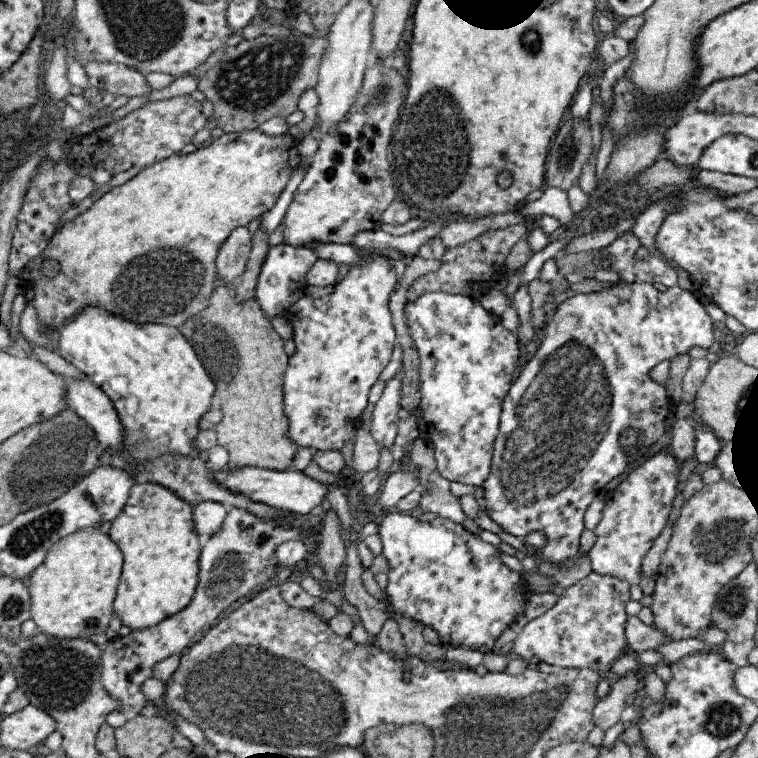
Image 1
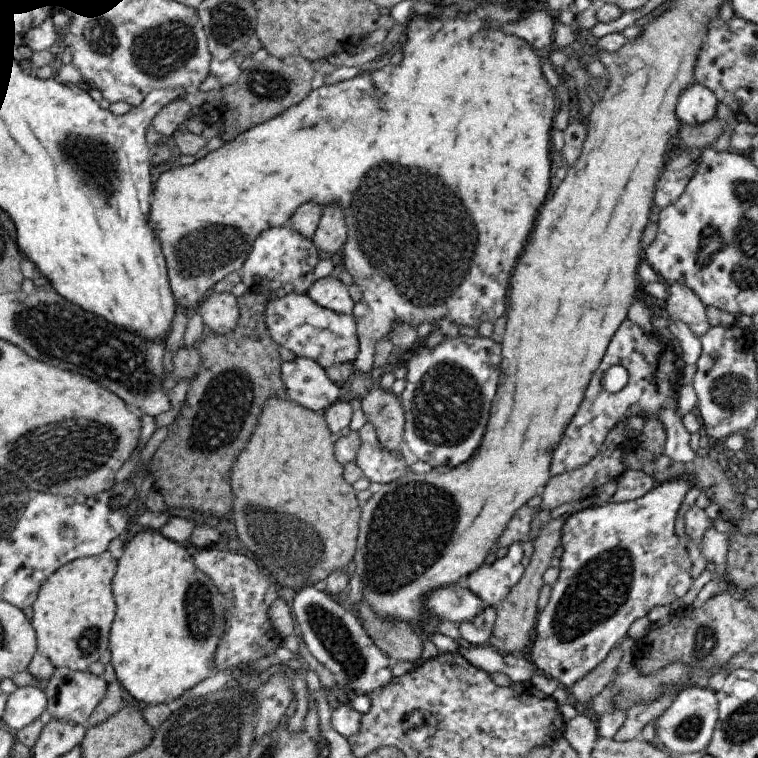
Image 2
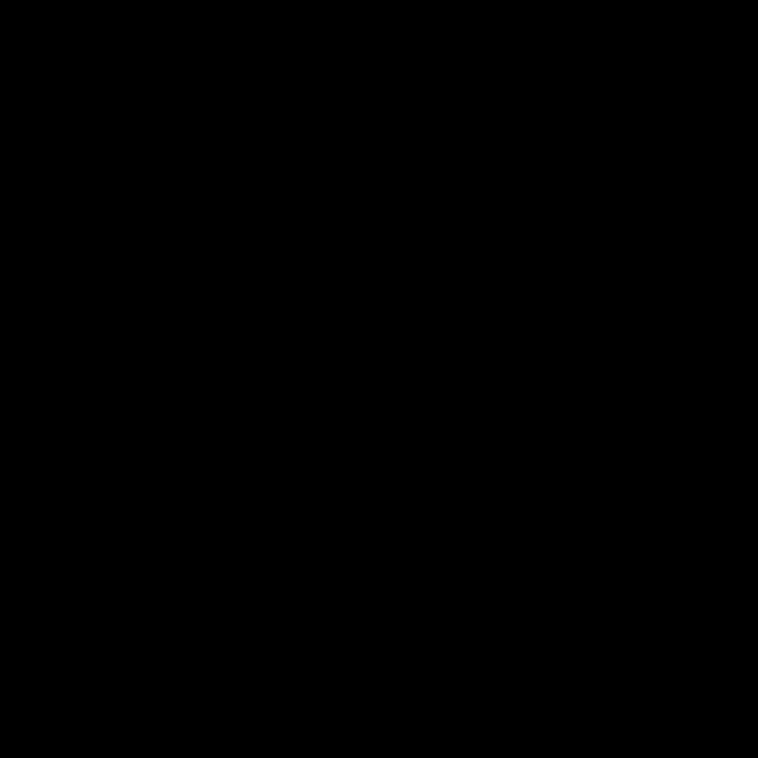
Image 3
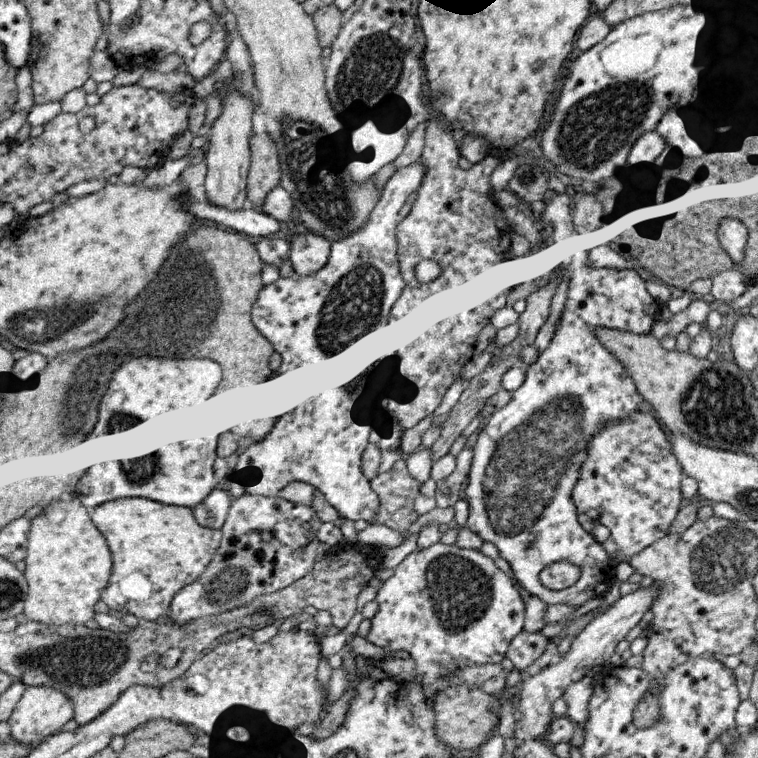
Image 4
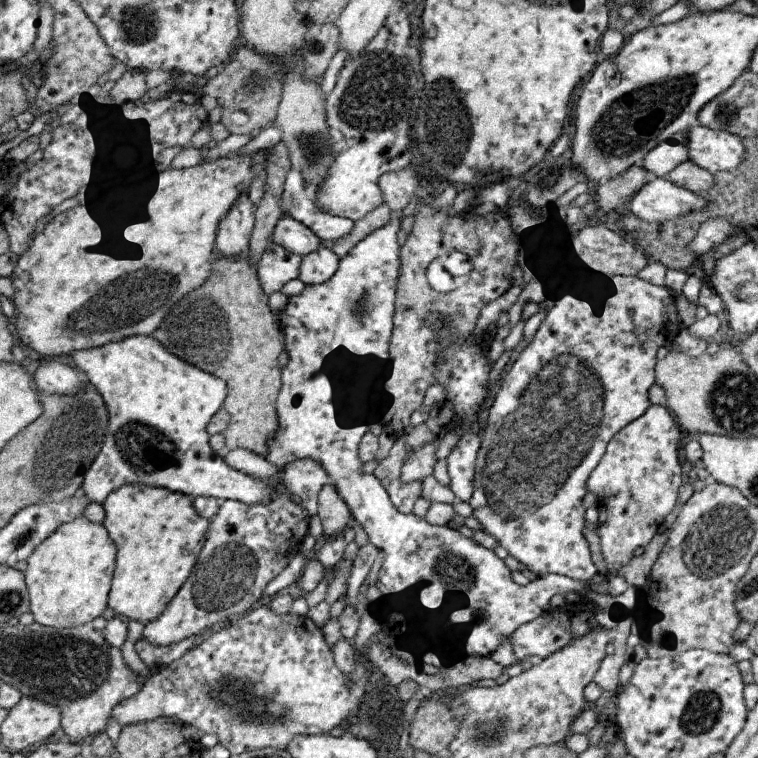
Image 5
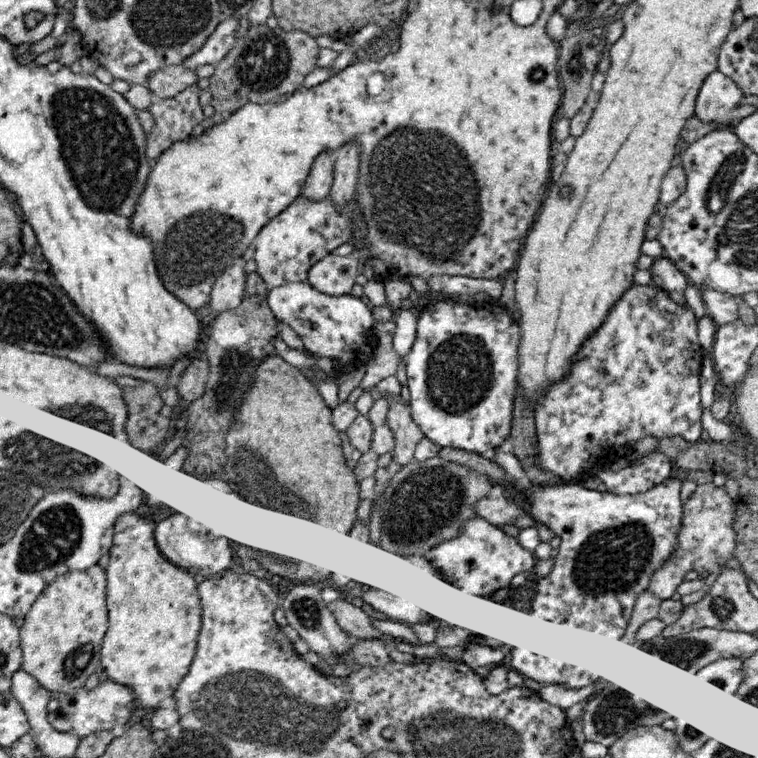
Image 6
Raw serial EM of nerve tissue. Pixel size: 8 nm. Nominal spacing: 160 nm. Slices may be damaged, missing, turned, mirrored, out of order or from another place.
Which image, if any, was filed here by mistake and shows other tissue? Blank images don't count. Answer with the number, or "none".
none

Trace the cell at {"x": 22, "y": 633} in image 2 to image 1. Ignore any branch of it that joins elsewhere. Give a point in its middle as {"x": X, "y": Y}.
{"x": 5, "y": 602}

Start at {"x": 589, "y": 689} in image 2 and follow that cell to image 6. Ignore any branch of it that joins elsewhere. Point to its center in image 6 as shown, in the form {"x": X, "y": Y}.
{"x": 646, "y": 606}

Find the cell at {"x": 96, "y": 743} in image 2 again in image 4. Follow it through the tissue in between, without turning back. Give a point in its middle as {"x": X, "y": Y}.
{"x": 156, "y": 739}

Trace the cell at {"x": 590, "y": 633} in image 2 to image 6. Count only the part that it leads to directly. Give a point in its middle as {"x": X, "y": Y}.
{"x": 610, "y": 545}

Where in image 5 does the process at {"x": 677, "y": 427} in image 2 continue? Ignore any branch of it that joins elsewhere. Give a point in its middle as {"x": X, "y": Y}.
{"x": 587, "y": 373}

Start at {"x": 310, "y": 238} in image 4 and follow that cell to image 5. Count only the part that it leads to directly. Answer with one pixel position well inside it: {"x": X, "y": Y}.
{"x": 317, "y": 268}

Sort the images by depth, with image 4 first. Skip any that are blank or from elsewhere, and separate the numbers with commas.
4, 5, 1, 6, 2

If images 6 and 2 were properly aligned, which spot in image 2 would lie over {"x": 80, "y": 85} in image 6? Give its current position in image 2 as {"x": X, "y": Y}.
{"x": 69, "y": 110}

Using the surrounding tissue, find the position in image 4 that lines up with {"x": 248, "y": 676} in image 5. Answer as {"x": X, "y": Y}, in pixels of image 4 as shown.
{"x": 249, "y": 678}

